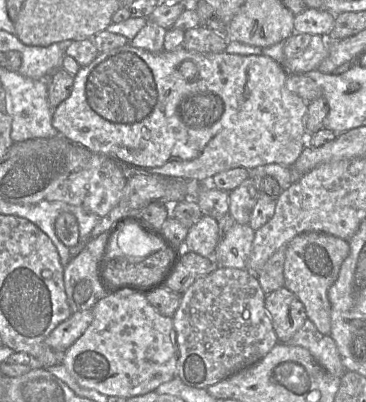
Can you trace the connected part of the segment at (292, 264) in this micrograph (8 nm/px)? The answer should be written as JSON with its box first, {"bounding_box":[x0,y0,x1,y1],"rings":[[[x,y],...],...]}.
{"bounding_box":[284,232,349,335],"rings":[[[316,232],[299,234],[285,246],[284,287],[302,302],[308,319],[323,335],[330,335],[331,332],[328,290],[337,280],[340,267],[349,255],[349,251],[348,241]]]}

